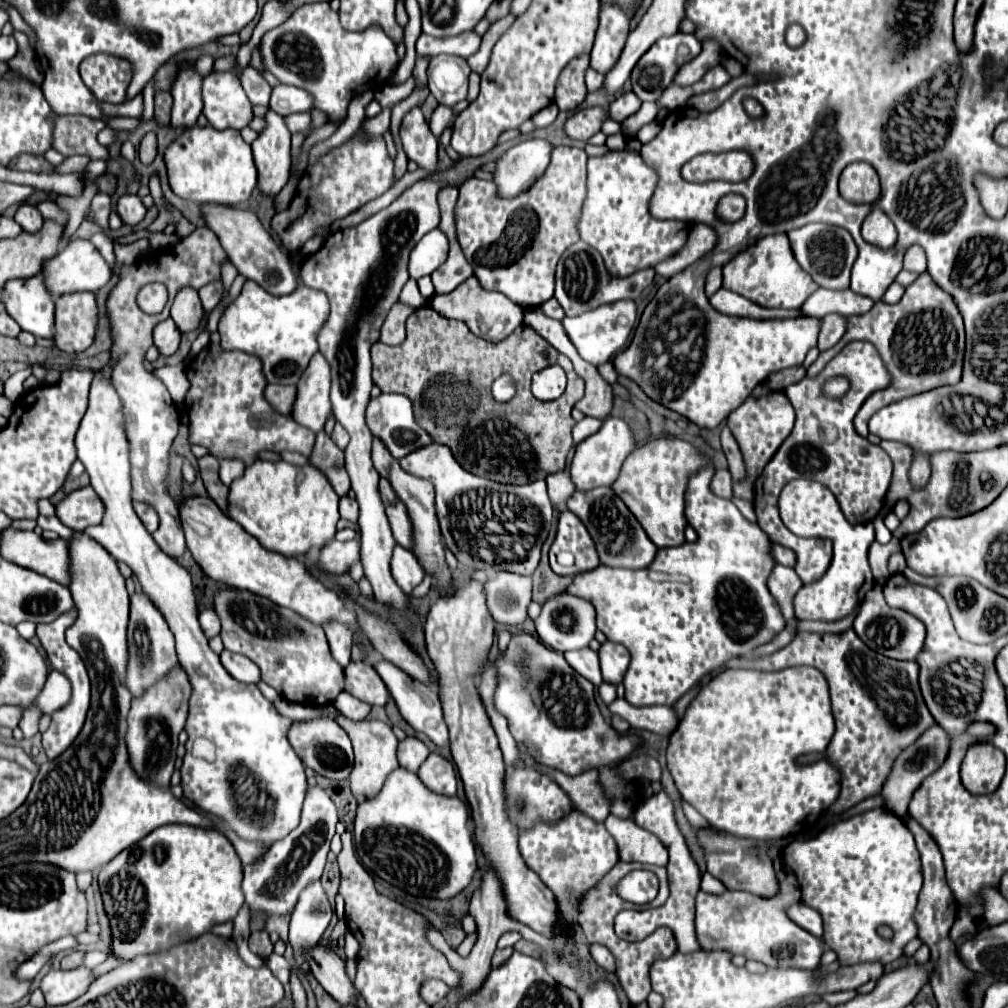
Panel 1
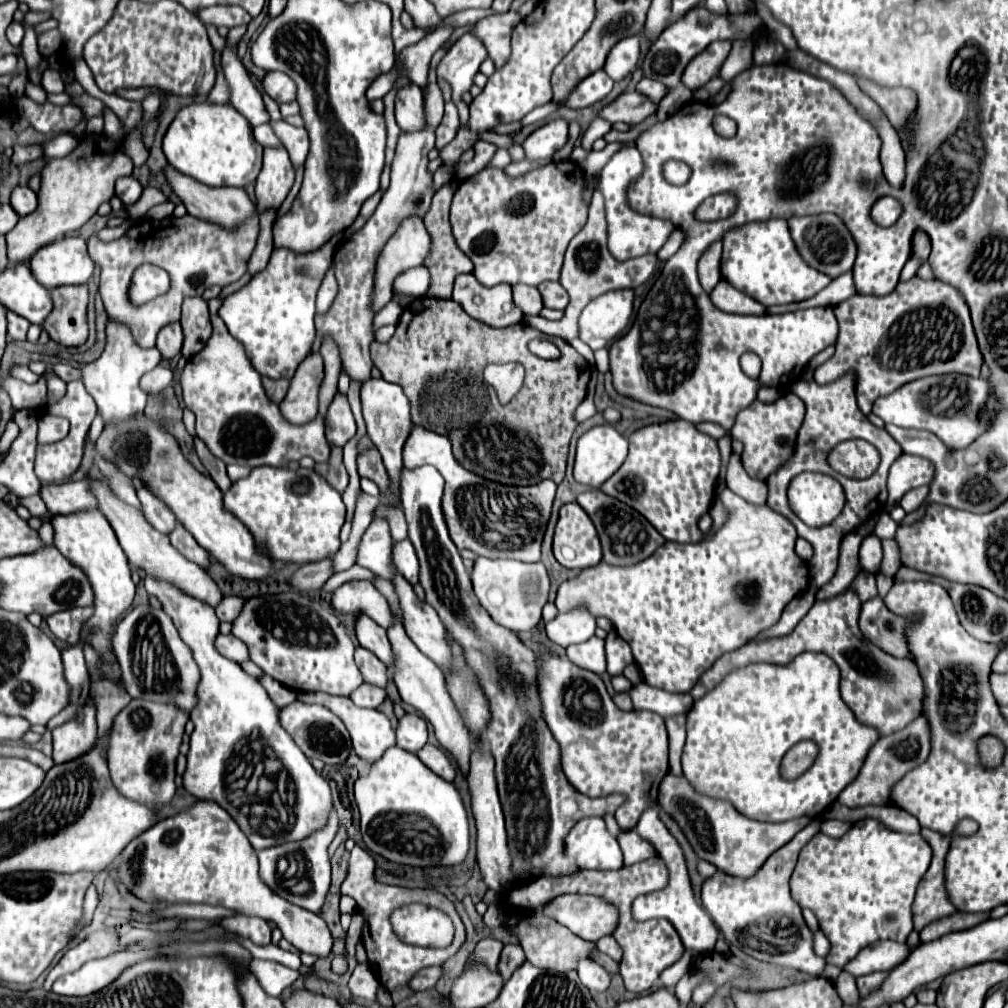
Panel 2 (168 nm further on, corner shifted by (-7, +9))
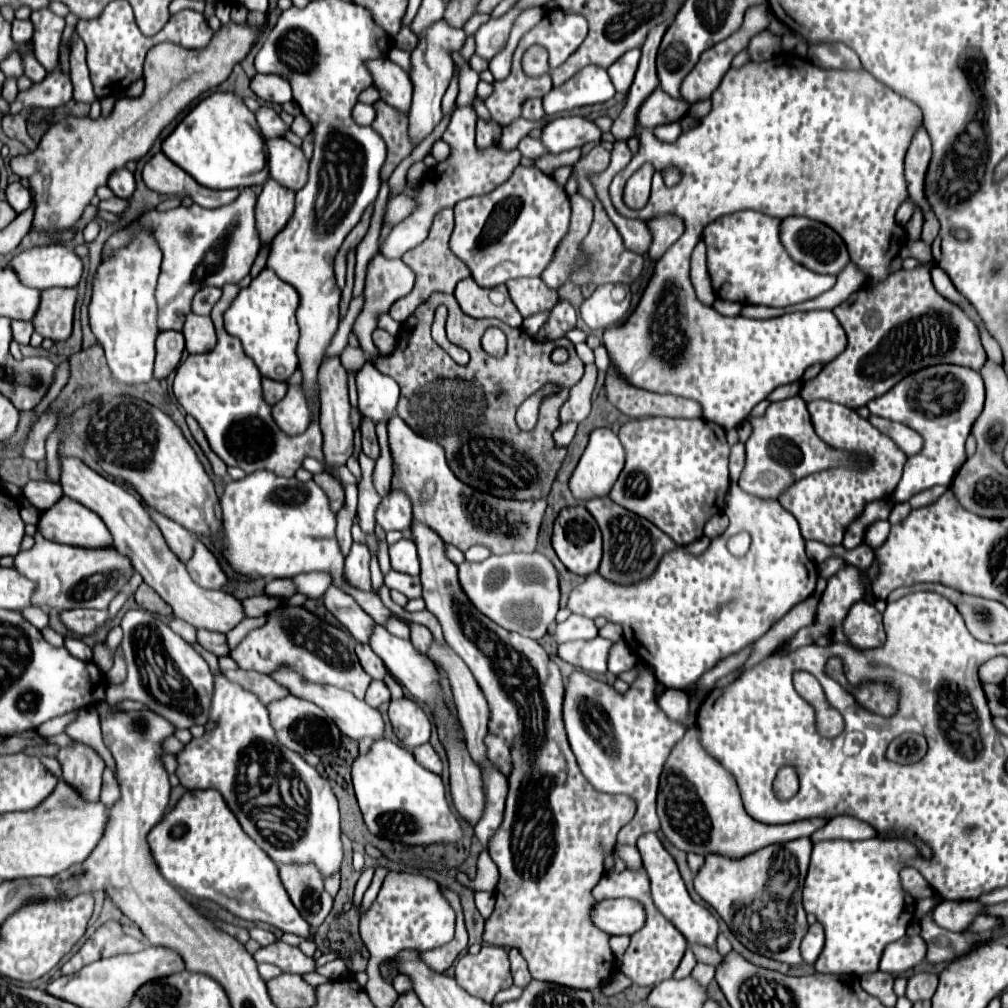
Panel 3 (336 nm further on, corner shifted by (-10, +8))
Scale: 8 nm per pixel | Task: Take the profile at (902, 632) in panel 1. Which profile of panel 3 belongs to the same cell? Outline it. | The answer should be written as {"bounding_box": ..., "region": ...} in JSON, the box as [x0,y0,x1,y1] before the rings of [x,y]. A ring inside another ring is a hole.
{"bounding_box":[844,601,886,649],"region":[[[858,601],[852,611],[848,611],[844,623],[846,637],[858,649],[876,649],[886,643],[886,631],[882,625],[882,613],[866,601]]]}

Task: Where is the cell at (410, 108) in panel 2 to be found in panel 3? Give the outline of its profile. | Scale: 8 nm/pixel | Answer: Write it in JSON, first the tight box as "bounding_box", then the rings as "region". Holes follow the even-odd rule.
{"bounding_box":[370,59,414,113],"region":[[[390,59],[386,63],[370,63],[370,71],[374,71],[374,85],[378,87],[382,101],[400,113],[408,113],[414,93],[410,77]]]}

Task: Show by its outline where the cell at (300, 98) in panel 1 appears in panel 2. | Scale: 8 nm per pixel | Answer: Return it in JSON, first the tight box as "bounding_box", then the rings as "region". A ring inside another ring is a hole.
{"bounding_box":[261,72,295,104],"region":[[[267,72],[261,78],[261,86],[279,104],[295,100],[295,82],[285,72]]]}

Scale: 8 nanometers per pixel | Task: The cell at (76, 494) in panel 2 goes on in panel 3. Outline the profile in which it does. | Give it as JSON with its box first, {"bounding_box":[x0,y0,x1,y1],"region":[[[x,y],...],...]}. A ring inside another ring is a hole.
{"bounding_box":[24,481,64,511],"region":[[[30,481],[24,485],[24,497],[38,509],[38,511],[46,511],[50,509],[54,503],[58,503],[64,495],[60,483],[52,483],[52,481]]]}

